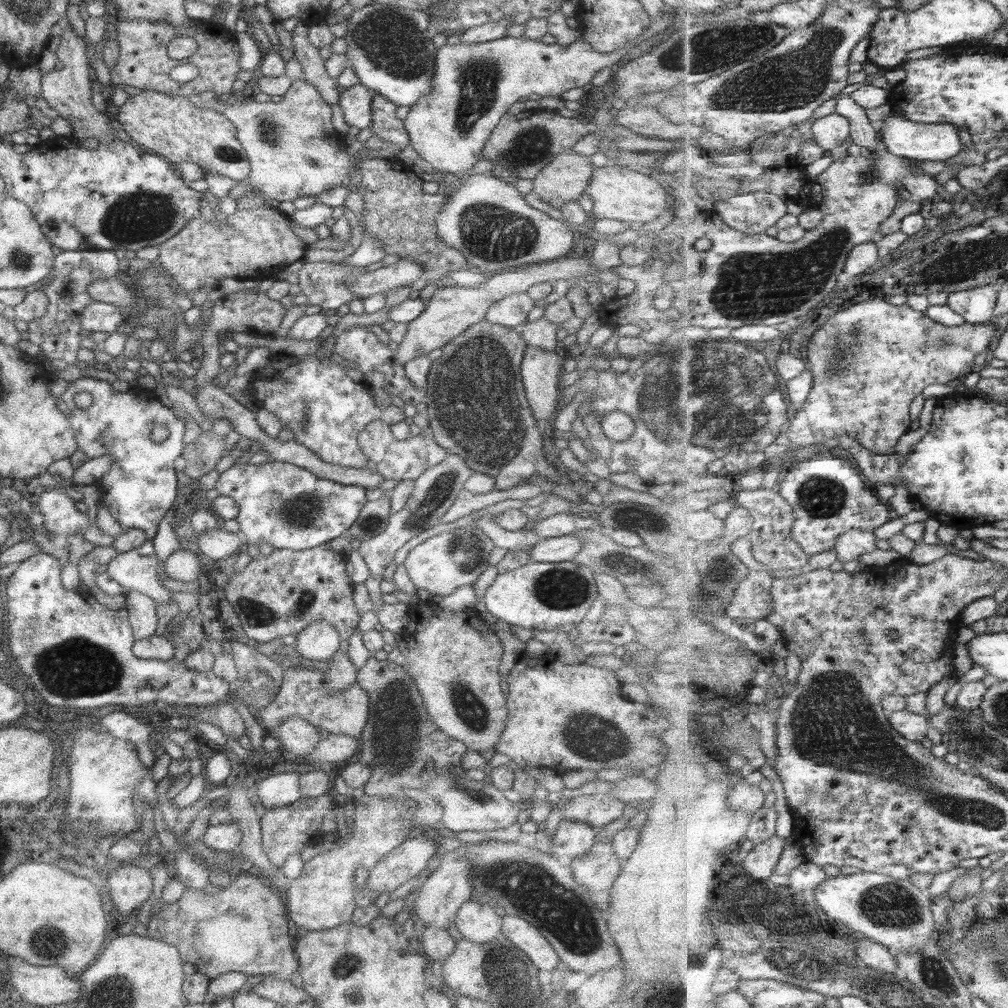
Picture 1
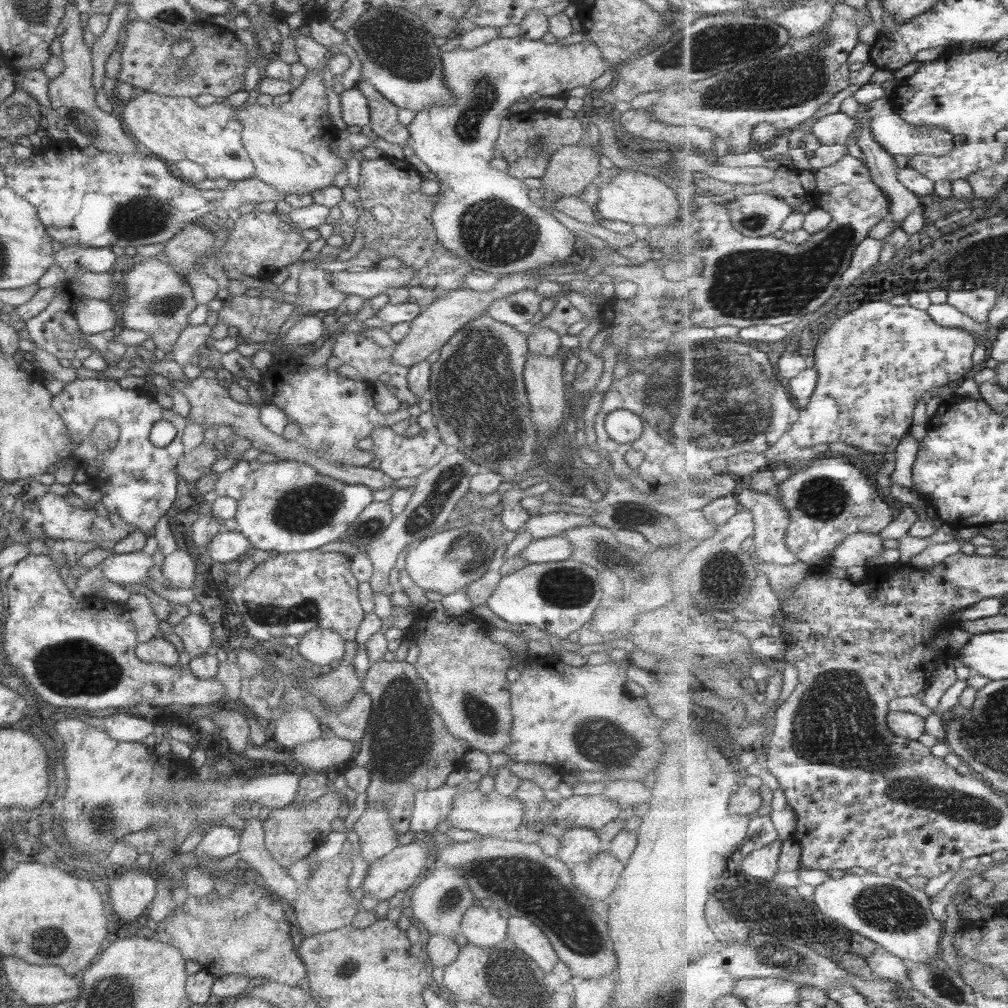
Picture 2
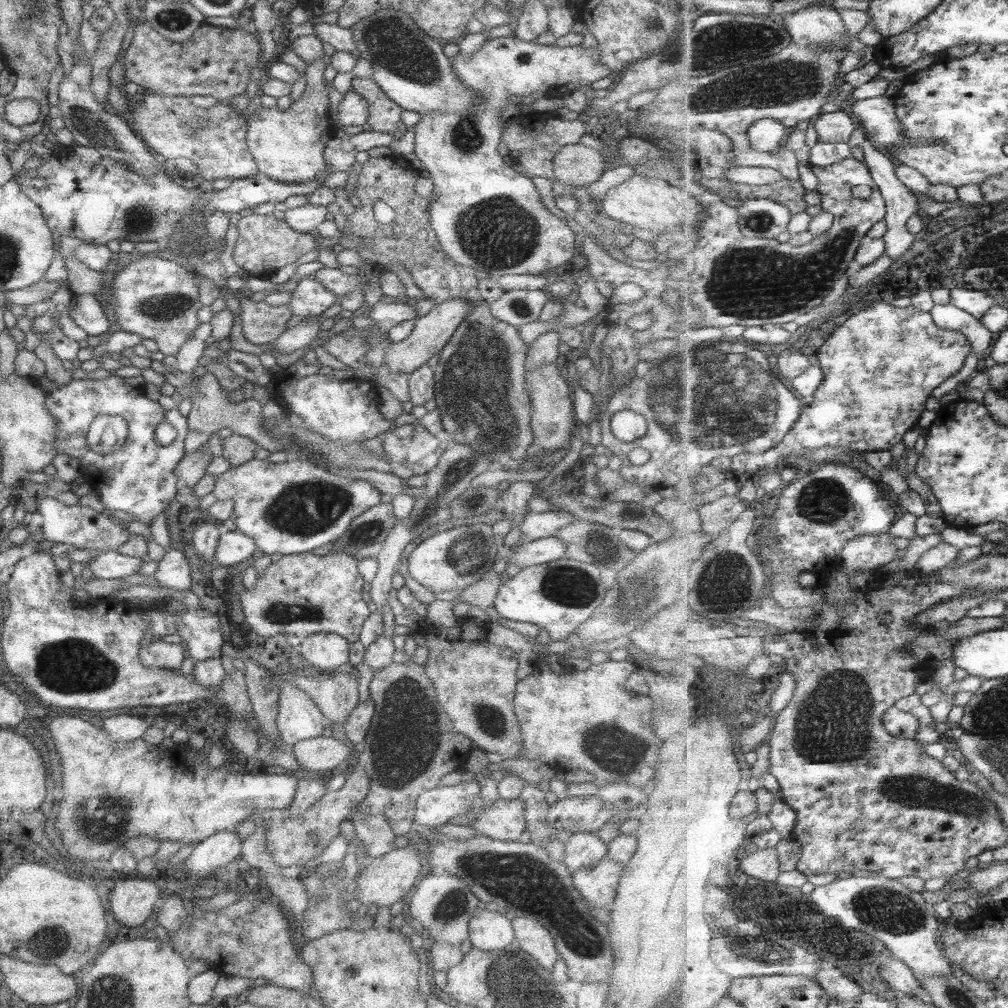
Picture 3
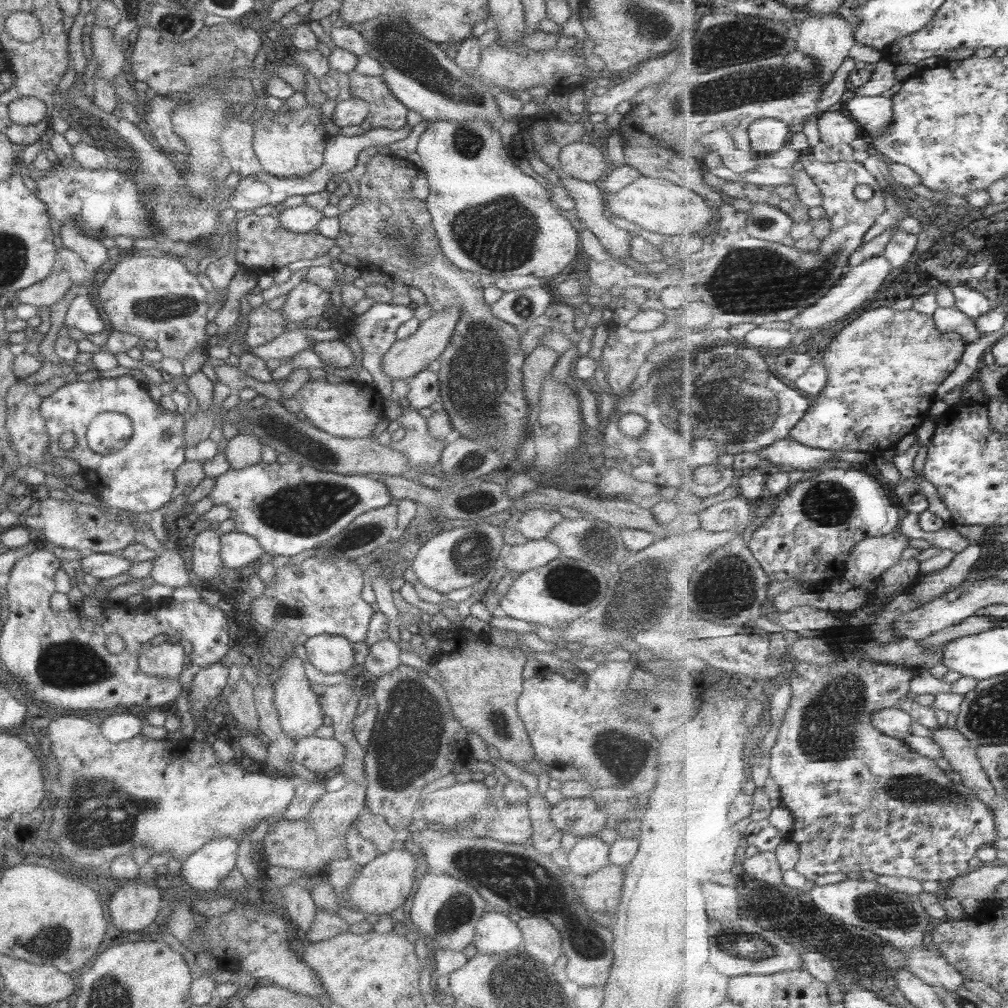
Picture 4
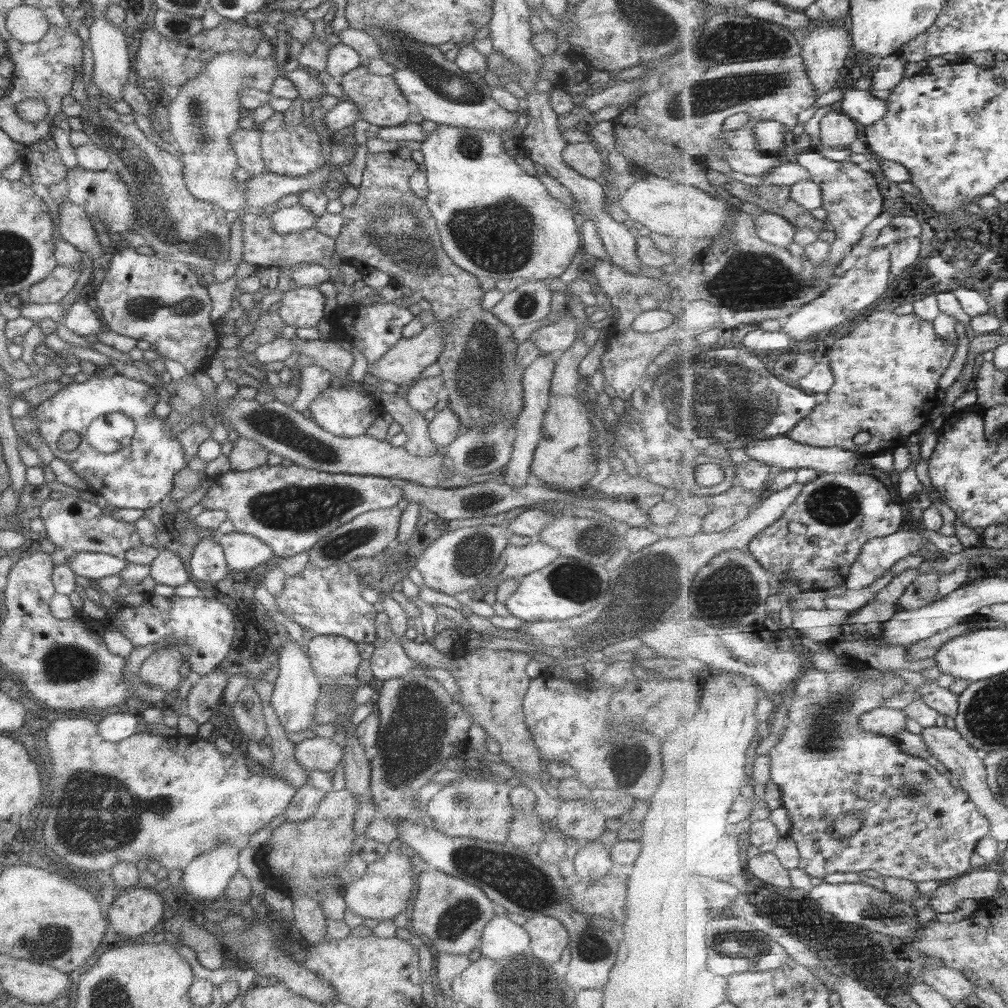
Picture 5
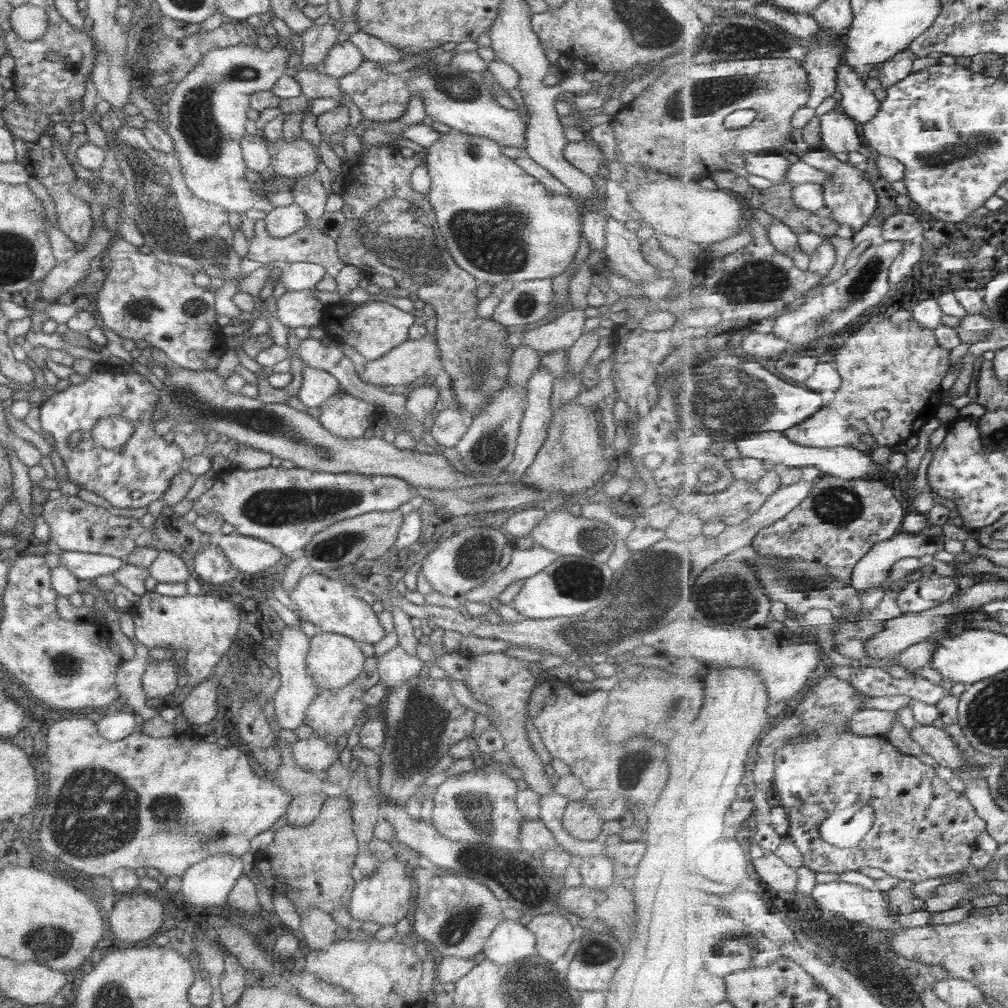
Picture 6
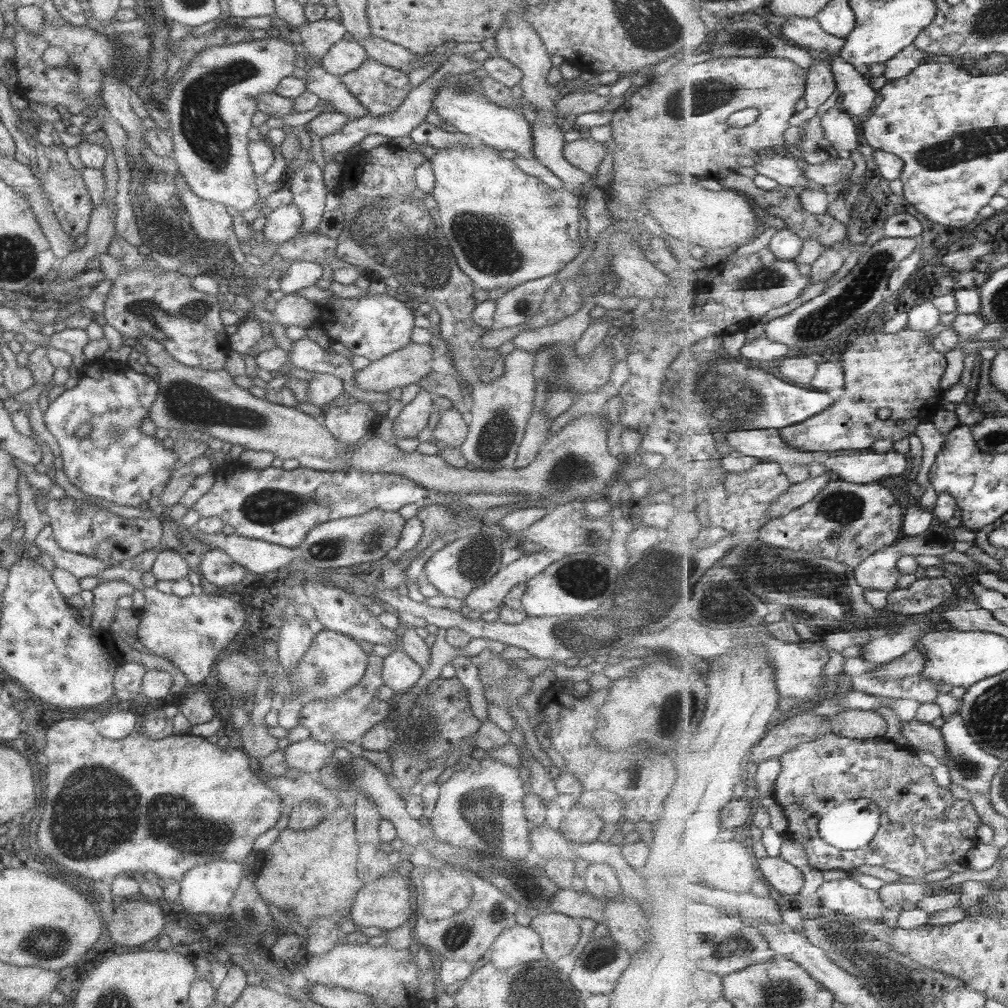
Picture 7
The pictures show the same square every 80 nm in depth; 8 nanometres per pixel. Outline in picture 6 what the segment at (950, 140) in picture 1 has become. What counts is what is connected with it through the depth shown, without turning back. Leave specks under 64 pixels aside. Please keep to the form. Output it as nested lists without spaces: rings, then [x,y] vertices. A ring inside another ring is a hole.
[[[847,63],[839,65],[836,78],[838,92],[842,95],[840,105],[843,113],[861,124],[869,122],[881,108],[875,92],[865,86],[865,75],[858,73]]]

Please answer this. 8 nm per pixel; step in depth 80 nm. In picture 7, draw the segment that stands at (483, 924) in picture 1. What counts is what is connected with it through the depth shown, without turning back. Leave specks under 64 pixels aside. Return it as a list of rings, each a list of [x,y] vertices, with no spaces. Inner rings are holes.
[[[524,924],[503,931],[486,950],[481,960],[495,968],[505,969],[544,960],[544,954],[540,938]]]

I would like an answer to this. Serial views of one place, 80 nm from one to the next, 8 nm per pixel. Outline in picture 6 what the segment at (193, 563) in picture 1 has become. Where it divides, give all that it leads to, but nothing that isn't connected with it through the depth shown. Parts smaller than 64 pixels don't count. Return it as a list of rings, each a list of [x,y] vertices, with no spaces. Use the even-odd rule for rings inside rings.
[[[159,550],[146,569],[157,582],[173,584],[184,583],[191,571],[175,553],[165,550]]]

